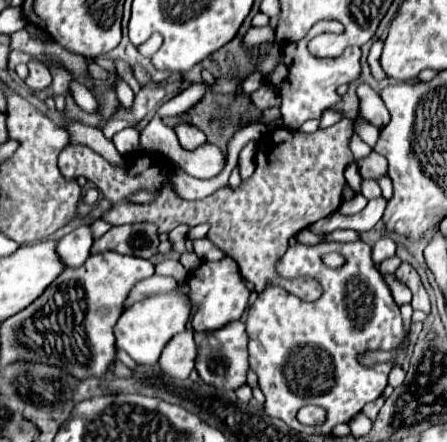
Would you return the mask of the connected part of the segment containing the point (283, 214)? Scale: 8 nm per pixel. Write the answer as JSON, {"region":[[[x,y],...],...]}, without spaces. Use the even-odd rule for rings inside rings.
{"region":[[[344,118],[338,124],[324,128],[324,130],[316,130],[312,134],[306,134],[302,130],[288,130],[282,126],[272,128],[260,142],[258,142],[258,150],[256,150],[256,170],[250,178],[242,180],[238,188],[232,186],[222,186],[218,188],[214,194],[206,196],[204,200],[184,200],[176,194],[172,180],[168,178],[168,174],[172,174],[172,162],[166,156],[160,154],[148,154],[148,152],[138,152],[138,154],[130,154],[124,156],[122,164],[110,164],[106,158],[102,158],[98,152],[90,150],[88,146],[76,144],[76,146],[66,146],[60,156],[58,156],[58,168],[62,172],[62,176],[70,178],[78,178],[84,176],[90,182],[94,182],[94,186],[102,192],[102,196],[106,200],[112,202],[112,208],[106,210],[102,214],[102,220],[116,226],[116,224],[134,224],[138,220],[148,220],[152,224],[156,224],[160,234],[168,234],[170,230],[174,230],[180,224],[186,224],[188,228],[208,222],[210,230],[208,230],[208,240],[220,248],[226,256],[234,258],[238,262],[238,268],[242,272],[242,276],[254,284],[254,290],[260,292],[266,284],[274,284],[280,286],[304,300],[316,300],[322,294],[320,284],[310,277],[298,277],[295,279],[285,279],[279,277],[275,271],[276,260],[286,252],[288,248],[288,240],[292,234],[296,234],[298,230],[314,224],[316,220],[336,212],[342,204],[342,188],[344,188],[344,170],[346,166],[354,160],[350,148],[348,148],[348,140],[352,136],[352,120]],[[136,192],[150,192],[154,194],[152,202],[146,204],[134,204],[130,202],[130,196]]]}

